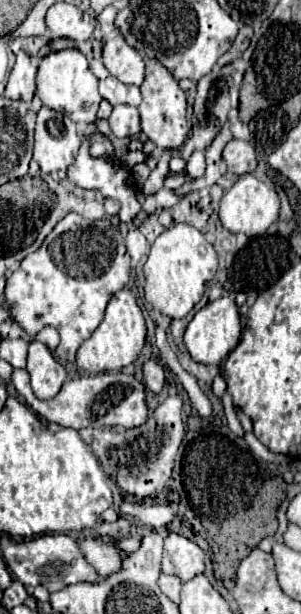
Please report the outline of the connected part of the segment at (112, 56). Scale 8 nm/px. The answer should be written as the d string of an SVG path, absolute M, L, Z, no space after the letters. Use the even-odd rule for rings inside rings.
M118 35L104 43L102 61L110 75L126 85L142 85L144 81L144 59L142 55L126 45L126 41Z

